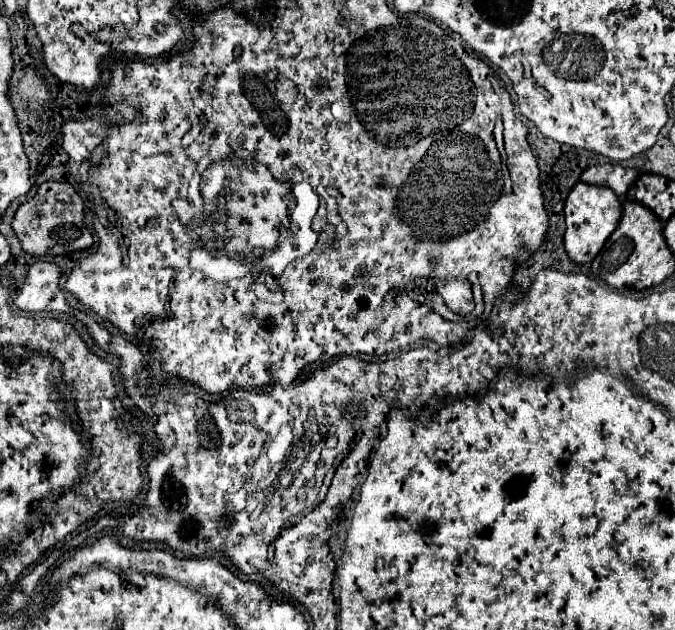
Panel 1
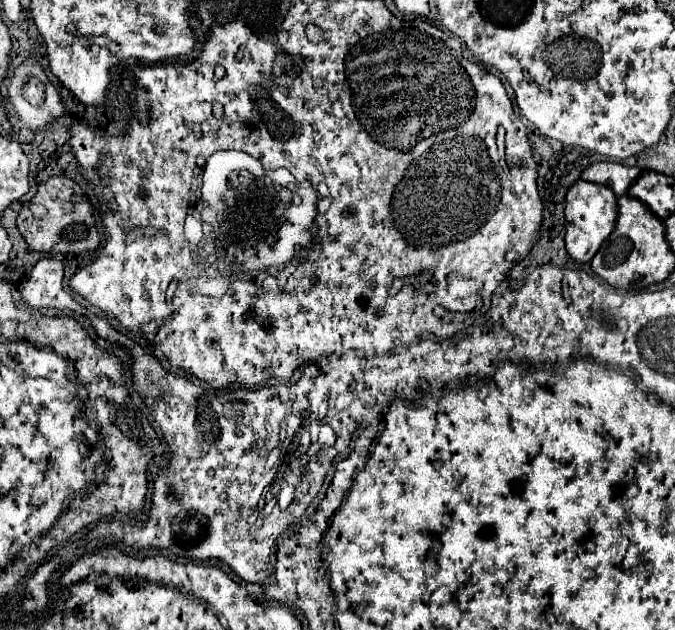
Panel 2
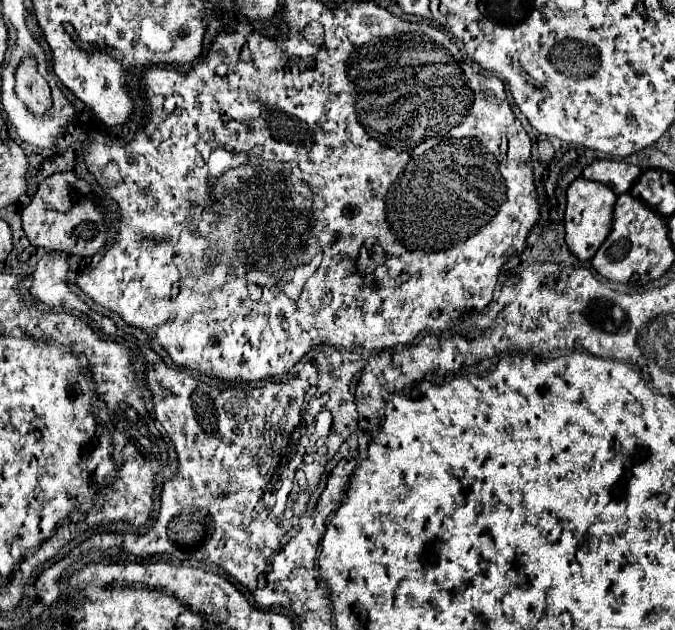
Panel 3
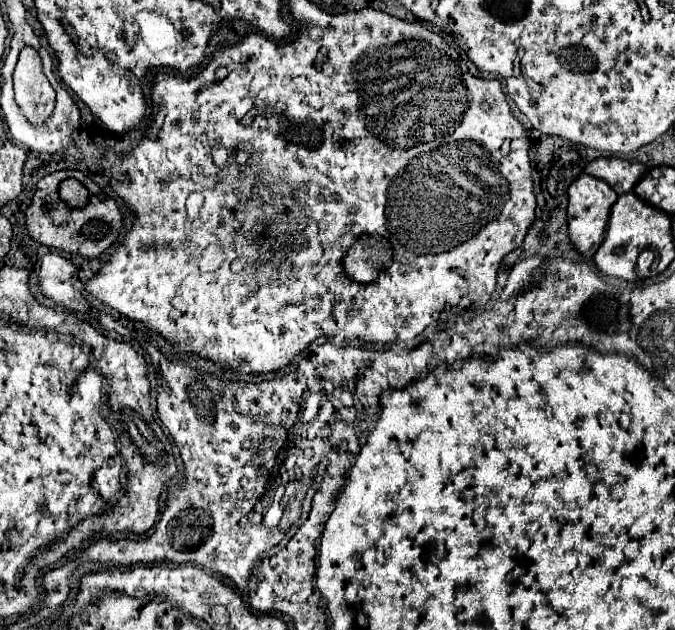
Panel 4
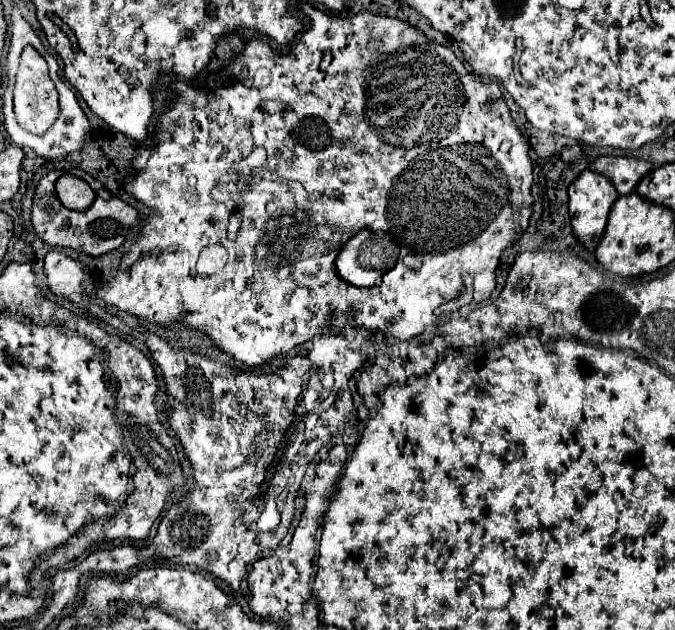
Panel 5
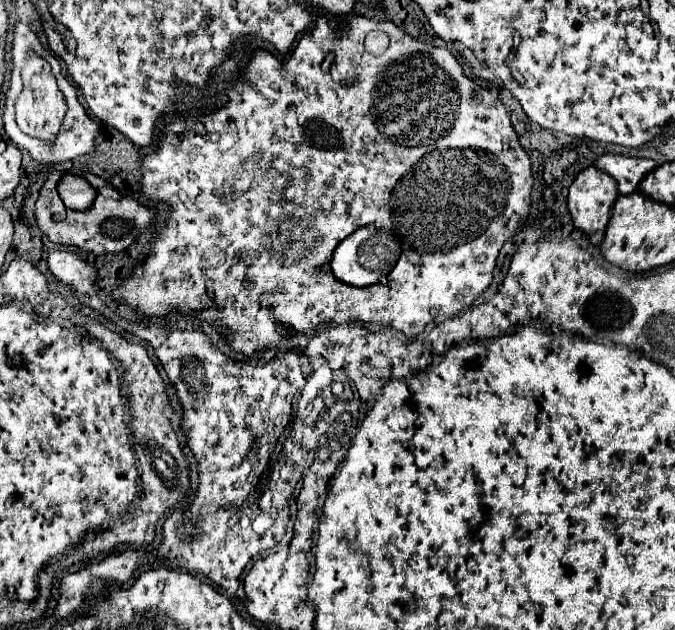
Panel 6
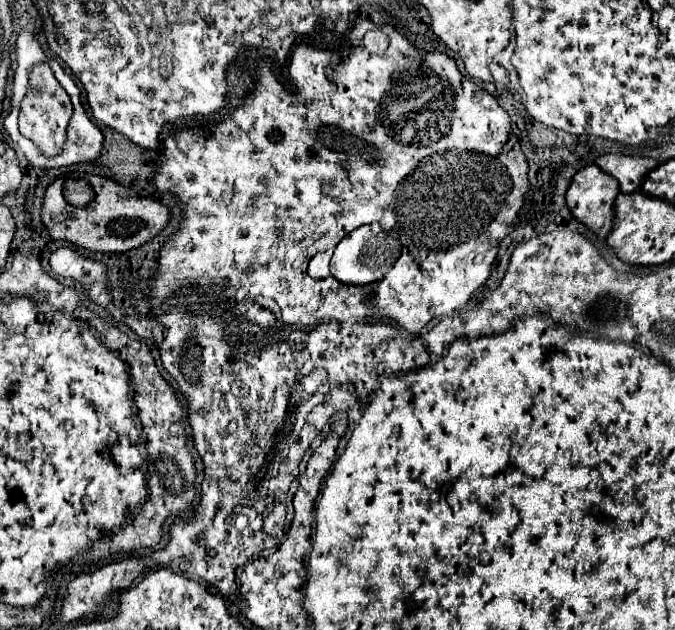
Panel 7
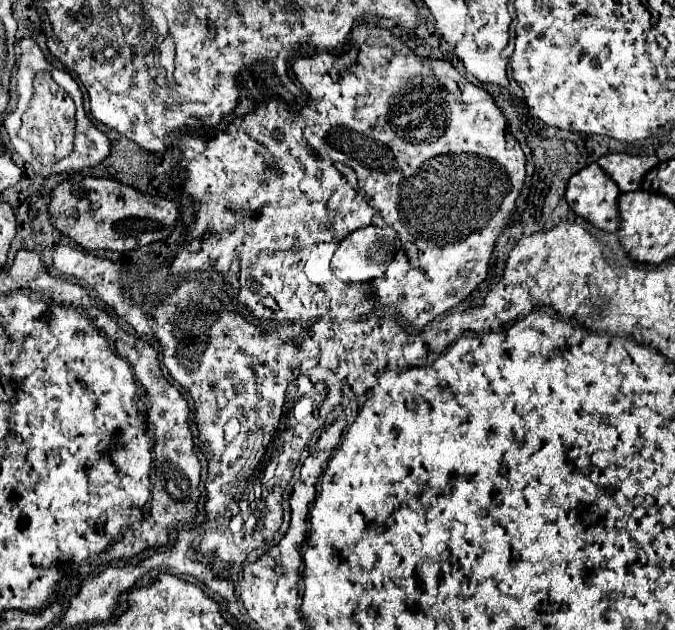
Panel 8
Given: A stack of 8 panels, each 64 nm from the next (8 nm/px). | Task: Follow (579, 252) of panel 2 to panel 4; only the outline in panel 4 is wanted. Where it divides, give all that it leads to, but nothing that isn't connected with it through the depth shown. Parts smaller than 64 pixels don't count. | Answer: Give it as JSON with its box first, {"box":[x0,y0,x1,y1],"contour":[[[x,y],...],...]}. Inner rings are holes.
{"box":[568,174,618,258],"contour":[[[580,174],[568,188],[568,232],[572,244],[588,258],[594,256],[598,246],[604,240],[608,216],[612,204],[618,200],[618,194],[600,178],[592,178],[590,174]]]}

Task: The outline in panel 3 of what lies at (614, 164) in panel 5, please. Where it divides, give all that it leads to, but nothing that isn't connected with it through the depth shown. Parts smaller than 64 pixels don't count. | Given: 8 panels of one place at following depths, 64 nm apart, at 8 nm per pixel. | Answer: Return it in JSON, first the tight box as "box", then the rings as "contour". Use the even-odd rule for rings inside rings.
{"box":[582,160,642,194],"contour":[[[594,160],[582,172],[584,178],[602,182],[602,184],[610,186],[616,194],[628,192],[640,174],[642,174],[640,166],[626,164],[622,160]]]}

